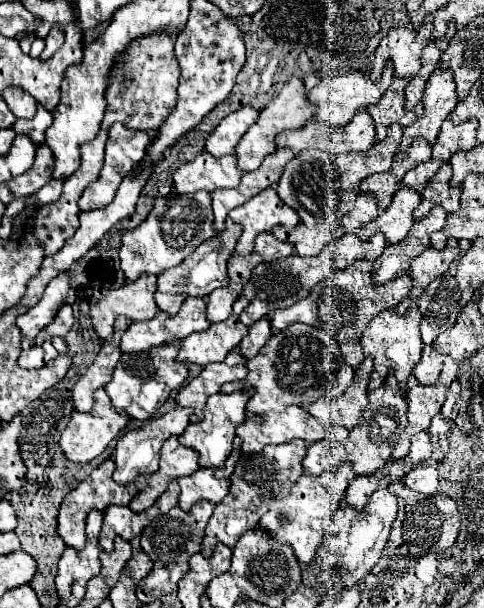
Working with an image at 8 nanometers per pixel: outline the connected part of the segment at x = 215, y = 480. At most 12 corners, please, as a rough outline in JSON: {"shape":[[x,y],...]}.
{"shape":[[235,437],[225,469],[197,469],[179,477],[179,507],[201,499],[215,505],[229,493],[231,473],[241,457]]}

